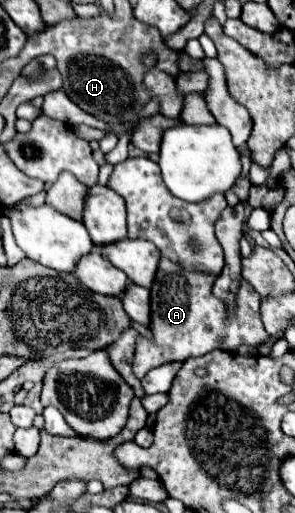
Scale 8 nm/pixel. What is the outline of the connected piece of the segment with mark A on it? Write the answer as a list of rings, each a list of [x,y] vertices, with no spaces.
[[[160,259],[156,281],[150,289],[152,293],[152,325],[150,331],[154,339],[138,339],[134,355],[134,373],[144,377],[150,369],[168,363],[168,361],[186,361],[190,357],[200,357],[218,347],[232,351],[236,345],[246,343],[258,347],[262,343],[272,343],[274,337],[266,333],[260,319],[260,301],[258,293],[246,285],[244,279],[236,295],[236,311],[232,317],[226,317],[226,305],[212,295],[212,275],[184,271],[180,265],[170,259]]]

